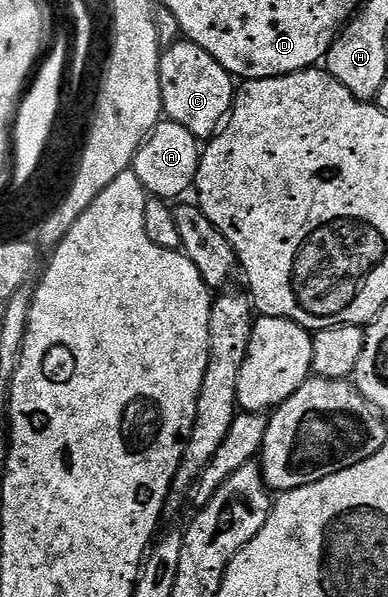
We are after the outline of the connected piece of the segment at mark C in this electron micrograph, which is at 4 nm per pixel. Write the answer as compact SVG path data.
M189 40L173 42L165 47L160 60L160 92L162 109L169 121L188 128L200 140L209 140L218 133L234 107L235 79L219 64Z

